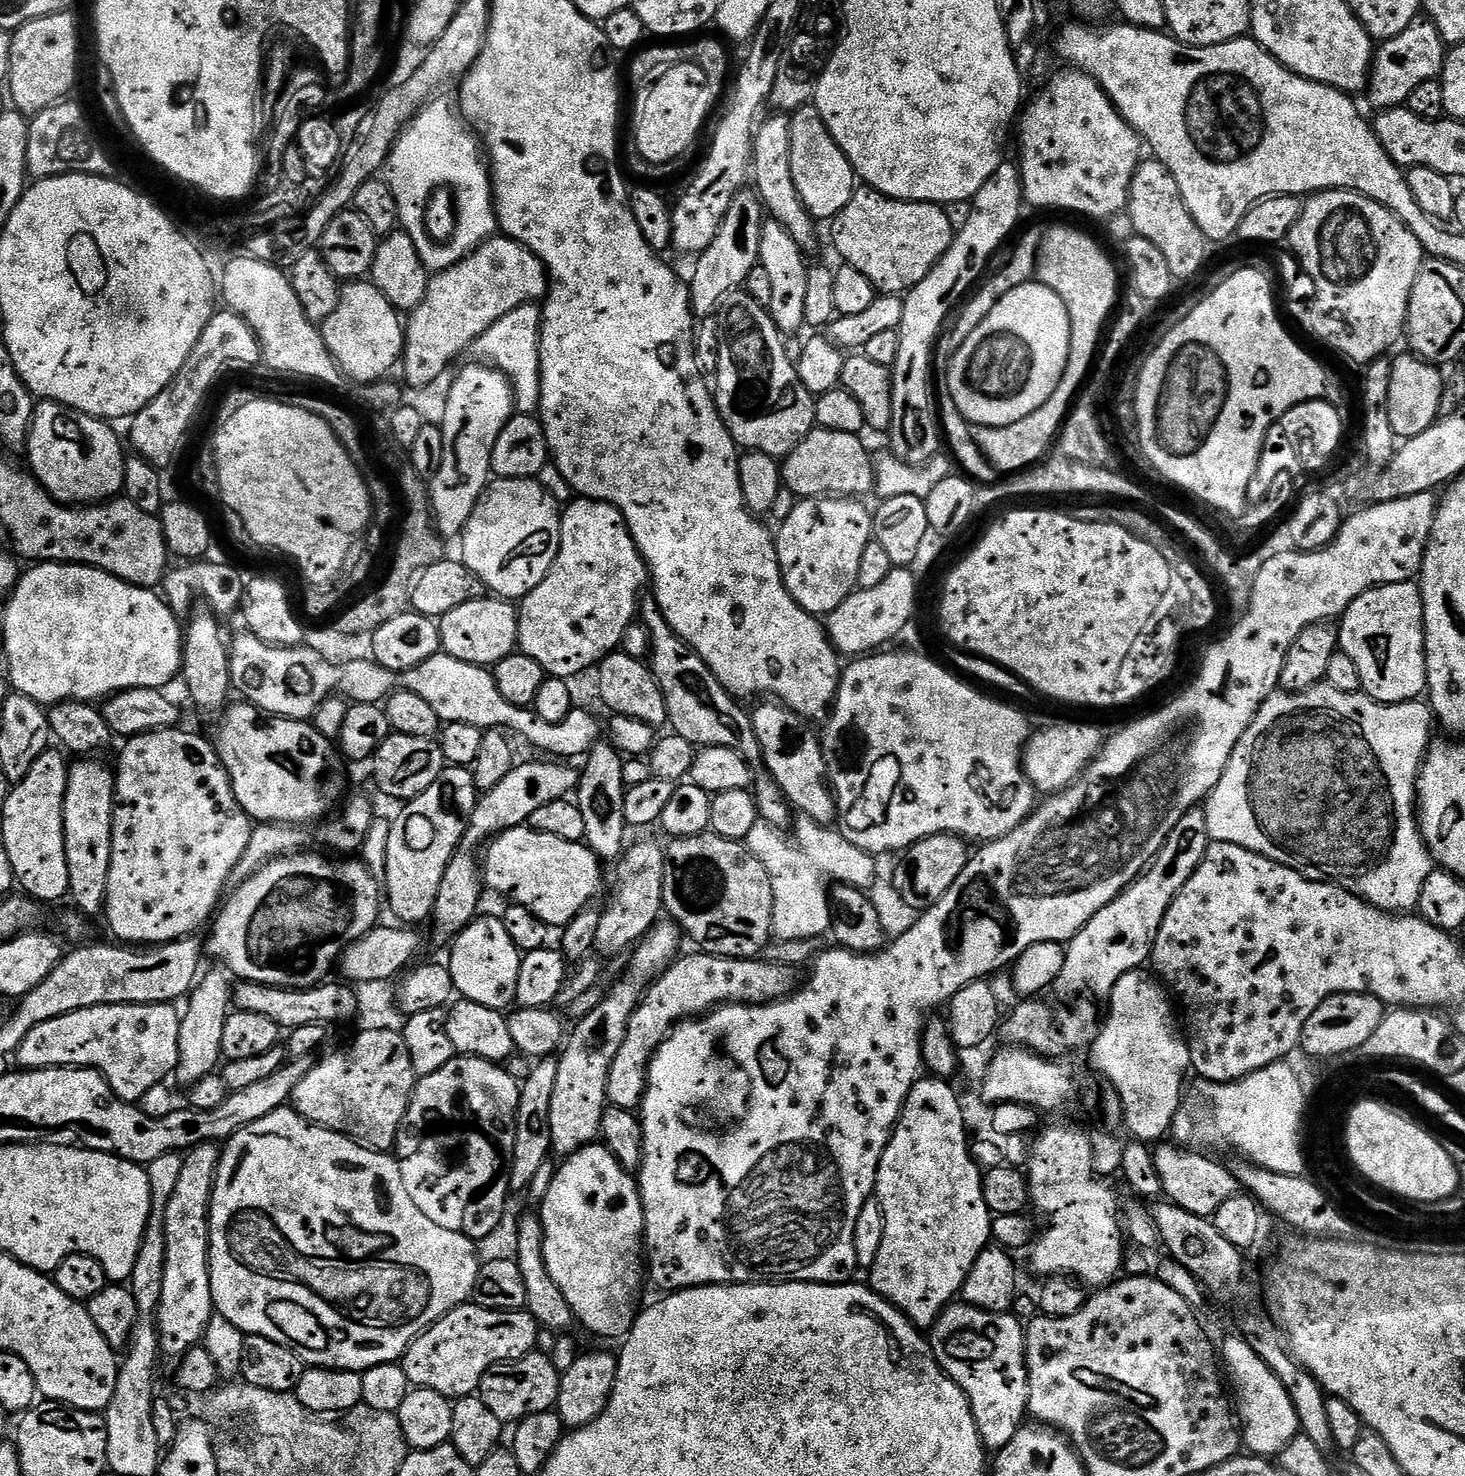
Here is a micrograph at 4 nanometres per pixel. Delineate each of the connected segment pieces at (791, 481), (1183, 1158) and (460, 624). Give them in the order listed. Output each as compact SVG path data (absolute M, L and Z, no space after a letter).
M815 427L812 433L789 456L782 460L782 484L798 498L838 496L864 498L875 489L876 466L863 439L854 434L838 434L834 430Z
M1164 1142L1159 1147L1161 1148L1155 1149L1154 1157L1163 1195L1182 1210L1211 1218L1218 1206L1222 1206L1222 1202L1234 1198L1241 1191L1240 1183L1236 1181L1235 1171L1231 1167L1227 1168L1200 1152L1188 1152L1192 1150L1175 1142Z
M503 598L471 600L458 606L458 610L450 610L450 614L439 617L440 647L448 656L462 662L494 666L517 651L519 621L520 614L515 603Z

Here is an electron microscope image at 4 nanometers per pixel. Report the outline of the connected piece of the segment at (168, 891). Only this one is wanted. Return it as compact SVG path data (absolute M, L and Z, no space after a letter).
M183 727L163 728L157 732L147 732L137 736L129 736L123 741L124 749L120 752L120 765L115 765L116 802L112 806L112 853L110 854L110 878L106 882L106 898L104 899L103 919L108 919L108 928L115 939L127 942L132 946L155 946L170 944L173 940L183 940L196 934L200 927L213 919L222 897L224 887L229 887L234 866L246 854L246 846L250 842L254 824L240 808L236 795L232 793L232 783L228 772L220 765L220 756L216 753L211 739L203 740L196 732L183 732Z

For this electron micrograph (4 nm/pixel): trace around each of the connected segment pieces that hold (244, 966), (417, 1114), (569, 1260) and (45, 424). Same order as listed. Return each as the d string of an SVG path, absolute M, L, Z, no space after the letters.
M301 850L293 852L290 856L280 856L277 860L271 860L270 863L264 864L257 872L248 880L243 880L241 884L235 885L232 897L229 895L223 901L222 907L215 913L214 919L211 921L210 929L212 933L208 936L208 944L206 940L206 952L216 959L216 962L222 961L223 967L237 981L247 982L250 984L265 984L271 988L315 988L316 985L325 983L329 979L328 971L337 967L338 961L344 955L344 951L354 942L358 942L377 927L380 916L380 908L382 912L382 884L377 877L373 876L367 865L356 858L333 858L331 855L319 856L316 852L308 852L309 850Z
M457 1055L442 1070L434 1070L434 1074L421 1076L417 1079L416 1089L412 1092L410 1106L406 1110L406 1118L396 1135L396 1147L394 1155L400 1161L402 1170L402 1182L406 1185L406 1191L410 1193L410 1199L414 1206L430 1222L438 1222L438 1226L443 1226L445 1230L454 1230L463 1236L469 1236L471 1240L483 1242L496 1227L504 1220L504 1203L508 1200L508 1192L512 1188L512 1159L514 1158L514 1134L516 1133L516 1111L518 1110L518 1098L520 1097L520 1084L510 1073L507 1067L500 1064L492 1064L488 1060L479 1060L477 1056Z
M590 1143L584 1148L579 1148L574 1155L567 1157L557 1167L554 1174L554 1182L550 1182L550 1190L546 1194L538 1215L540 1221L544 1224L544 1261L546 1262L546 1270L550 1274L550 1278L554 1278L554 1286L558 1286L558 1290L562 1290L562 1298L566 1298L575 1323L577 1325L581 1324L586 1331L593 1332L596 1336L605 1336L608 1340L614 1339L615 1336L620 1336L619 1338L627 1337L634 1326L636 1317L642 1311L640 1287L643 1286L644 1280L646 1284L646 1260L642 1255L646 1248L644 1242L644 1203L640 1200L640 1190L633 1173L627 1172L618 1162L618 1158L614 1158L614 1154L609 1148L604 1147L603 1143Z
M52 400L37 403L36 414L32 418L32 429L28 435L27 467L36 481L61 504L87 506L119 497L124 491L124 462L126 448L120 445L120 436L107 420L99 420L90 414L82 414Z

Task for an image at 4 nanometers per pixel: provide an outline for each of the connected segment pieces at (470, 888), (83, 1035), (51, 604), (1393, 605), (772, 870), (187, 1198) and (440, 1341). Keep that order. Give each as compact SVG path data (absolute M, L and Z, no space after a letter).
M548 758L536 759L540 760L534 761L533 764L517 763L510 770L510 774L506 774L506 778L498 782L498 786L494 786L477 799L474 814L470 814L470 822L466 826L466 834L460 847L452 856L450 866L446 866L446 874L442 874L442 887L438 890L436 905L430 917L431 923L436 923L438 939L445 942L455 940L456 935L471 920L475 920L481 911L480 895L486 892L486 885L482 879L482 864L478 859L481 849L506 830L527 825L530 814L546 806L546 802L563 800L569 794L575 793L578 772L575 767L572 769L568 765L571 763L553 762Z
M103 1004L102 1006L90 1006L86 1010L74 1010L70 1014L62 1014L58 1018L50 1018L50 1022L42 1022L22 1038L22 1046L18 1046L14 1060L21 1069L31 1070L33 1068L59 1068L67 1066L70 1068L92 1068L104 1077L110 1087L116 1091L116 1096L129 1102L139 1102L142 1094L150 1090L150 1086L158 1086L165 1083L175 1073L178 1066L178 1030L180 1029L179 1011L175 1012L172 1004Z
M40 562L21 575L16 589L8 597L4 608L4 656L11 687L23 696L34 698L45 706L62 704L65 701L103 702L115 692L131 688L167 689L172 679L181 675L180 662L184 659L184 637L181 621L172 612L172 607L164 601L159 591L140 588L137 584L127 584L124 580L103 572L100 568L91 568L88 564L65 564L63 562Z
M1419 583L1384 584L1362 594L1349 606L1339 621L1339 651L1354 658L1358 674L1362 674L1362 689L1379 704L1401 704L1425 695L1428 671L1424 657L1424 599L1420 596Z
M800 818L791 832L792 836L787 836L785 829L772 828L760 820L750 829L746 841L750 854L754 854L754 858L766 866L766 874L770 874L770 886L774 890L772 934L777 941L823 937L823 932L827 933L832 926L828 880L868 890L875 874L873 853L851 844L839 830Z
M216 1142L187 1149L178 1186L166 1206L166 1270L160 1306L154 1313L156 1333L165 1357L179 1358L197 1347L214 1315L208 1269L208 1211L221 1151L221 1145Z
M469 1302L432 1323L403 1354L402 1363L412 1388L434 1390L449 1398L473 1395L486 1370L527 1356L537 1347L536 1319L527 1312L495 1312Z

